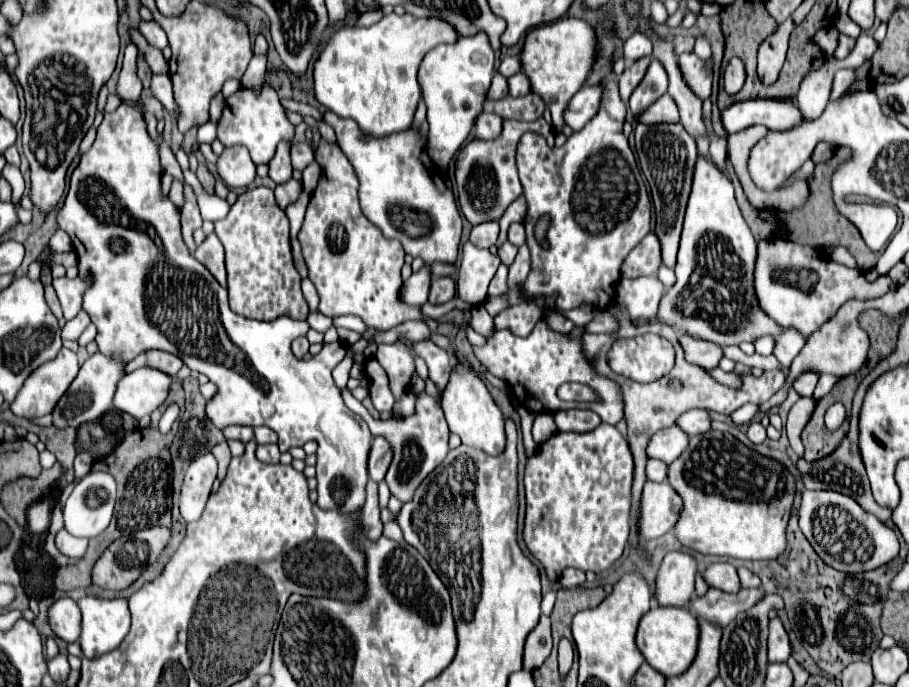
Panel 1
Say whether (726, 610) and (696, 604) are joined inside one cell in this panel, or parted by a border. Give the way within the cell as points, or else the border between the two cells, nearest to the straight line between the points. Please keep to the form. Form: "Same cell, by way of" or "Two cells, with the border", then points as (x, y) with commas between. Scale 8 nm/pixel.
Same cell, by way of (711, 612)

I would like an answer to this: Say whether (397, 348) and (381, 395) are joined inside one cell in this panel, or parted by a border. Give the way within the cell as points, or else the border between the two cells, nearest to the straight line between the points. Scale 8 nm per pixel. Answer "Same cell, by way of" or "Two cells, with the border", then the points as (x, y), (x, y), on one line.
Two cells, with the border (375, 357), (386, 370), (389, 386), (395, 395), (395, 400)

